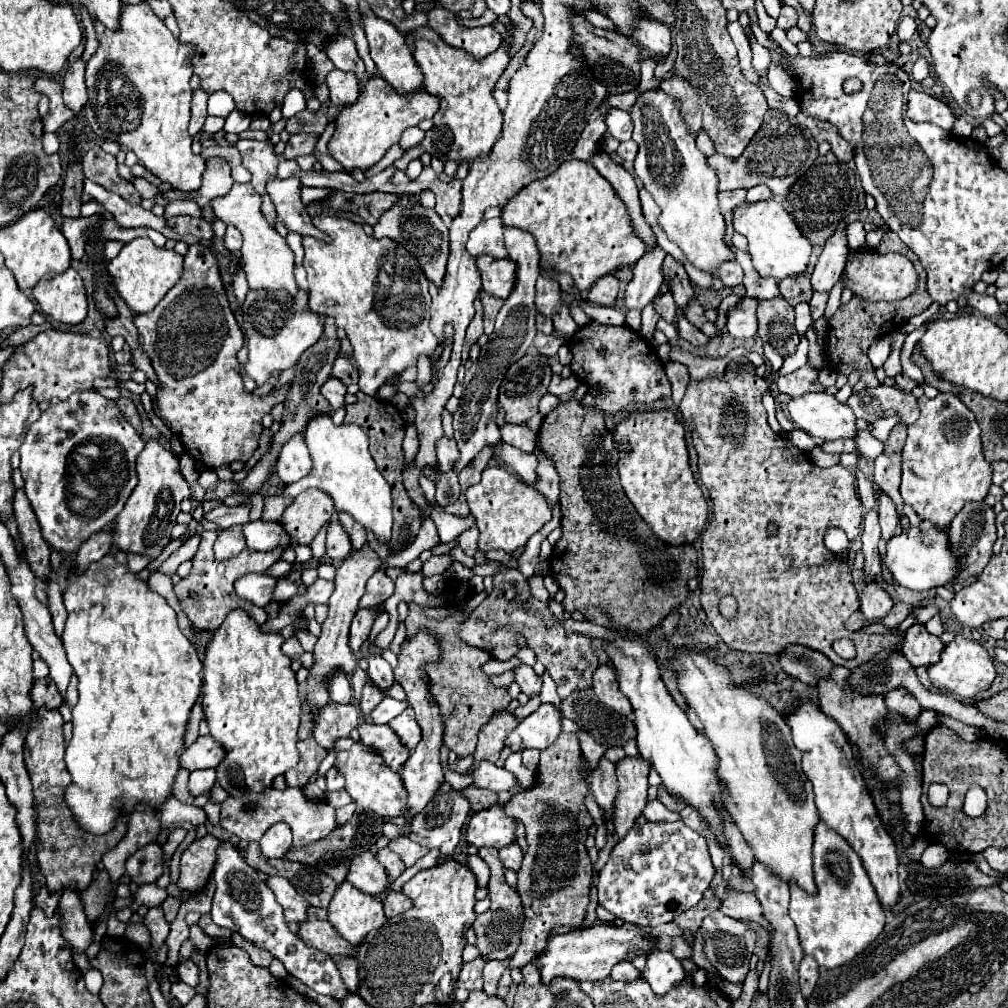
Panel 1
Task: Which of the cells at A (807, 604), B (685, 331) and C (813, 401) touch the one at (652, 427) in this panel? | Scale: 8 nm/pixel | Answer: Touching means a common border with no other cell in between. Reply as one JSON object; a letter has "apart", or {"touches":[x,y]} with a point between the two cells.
{"A":{"touches":[703,530]},"B":"apart","C":"apart"}

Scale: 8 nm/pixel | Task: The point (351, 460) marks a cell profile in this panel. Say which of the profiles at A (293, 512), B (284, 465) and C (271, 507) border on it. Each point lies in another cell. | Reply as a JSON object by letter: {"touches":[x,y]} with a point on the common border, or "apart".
{"A":{"touches":[324,492]},"B":{"touches":[310,458]},"C":{"touches":[287,496]}}

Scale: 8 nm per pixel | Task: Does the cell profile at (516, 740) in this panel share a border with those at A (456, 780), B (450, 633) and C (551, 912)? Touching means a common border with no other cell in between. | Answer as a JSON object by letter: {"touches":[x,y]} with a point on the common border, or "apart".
{"A":"apart","B":"apart","C":{"touches":[552,743]}}

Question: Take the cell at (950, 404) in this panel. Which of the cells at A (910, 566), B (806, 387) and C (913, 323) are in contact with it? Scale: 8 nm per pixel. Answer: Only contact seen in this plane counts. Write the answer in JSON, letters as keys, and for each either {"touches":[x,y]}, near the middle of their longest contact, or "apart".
{"A":{"touches":[934,523]},"B":"apart","C":"apart"}

